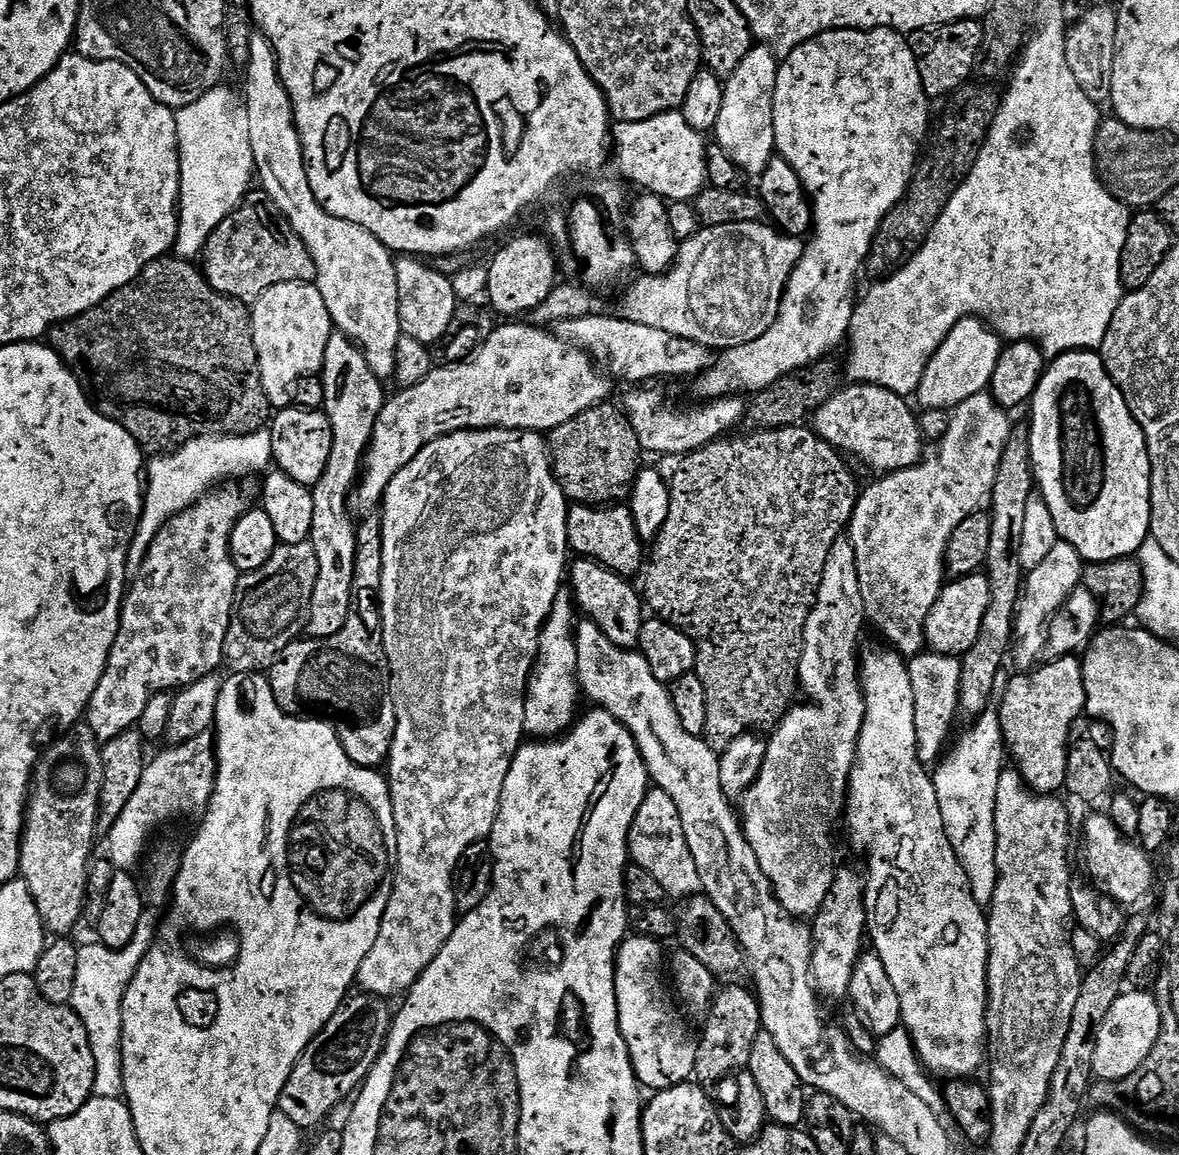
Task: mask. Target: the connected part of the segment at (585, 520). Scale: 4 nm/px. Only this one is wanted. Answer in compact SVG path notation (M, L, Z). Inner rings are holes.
M573 503L568 509L568 547L577 557L596 560L603 568L625 578L632 578L646 564L646 544L640 539L631 507L623 503L593 506Z

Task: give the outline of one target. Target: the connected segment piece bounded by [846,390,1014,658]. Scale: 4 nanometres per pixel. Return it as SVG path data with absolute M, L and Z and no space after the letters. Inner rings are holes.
M991 391L974 394L951 409L944 433L933 443L936 444L933 448L931 445L925 451L920 463L881 475L876 478L880 480L859 493L846 536L854 546L864 614L867 623L872 623L889 640L885 641L905 658L919 656L925 647L924 622L946 583L944 554L954 526L977 511L992 495L1003 448L1014 427L1008 416Z

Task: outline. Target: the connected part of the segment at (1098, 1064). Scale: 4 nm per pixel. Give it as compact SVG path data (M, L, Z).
M1148 990L1125 991L1110 1006L1110 1014L1106 1014L1106 1022L1102 1022L1102 1030L1098 1034L1098 1050L1094 1050L1092 1074L1096 1080L1121 1080L1142 1062L1154 1050L1154 1042L1158 1042L1160 1033L1160 1011L1156 1005L1155 995Z

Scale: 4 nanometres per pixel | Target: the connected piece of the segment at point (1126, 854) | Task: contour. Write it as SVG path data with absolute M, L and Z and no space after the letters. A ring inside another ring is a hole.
M1108 814L1092 816L1084 824L1084 868L1095 883L1117 905L1136 904L1152 888L1152 864L1149 853L1123 835Z

